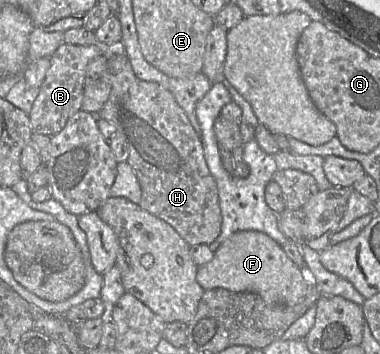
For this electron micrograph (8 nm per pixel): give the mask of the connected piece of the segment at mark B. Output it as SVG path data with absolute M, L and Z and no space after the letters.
M63 43L50 56L50 67L46 72L45 79L40 86L40 91L36 97L32 109L28 114L33 133L53 136L59 133L66 125L68 119L81 109L84 79L86 67L95 57L101 55L100 43L93 45L73 45Z

